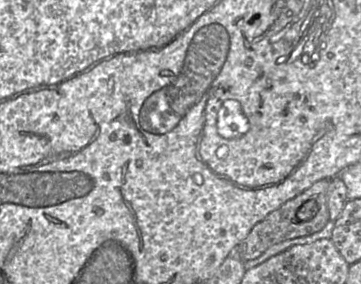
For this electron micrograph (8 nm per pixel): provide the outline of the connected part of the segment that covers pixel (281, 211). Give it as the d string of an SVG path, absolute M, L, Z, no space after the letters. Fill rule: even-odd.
M322 179L258 222L237 246L235 253L242 261L258 258L269 247L285 240L308 236L321 231L329 221L327 191L330 179Z

